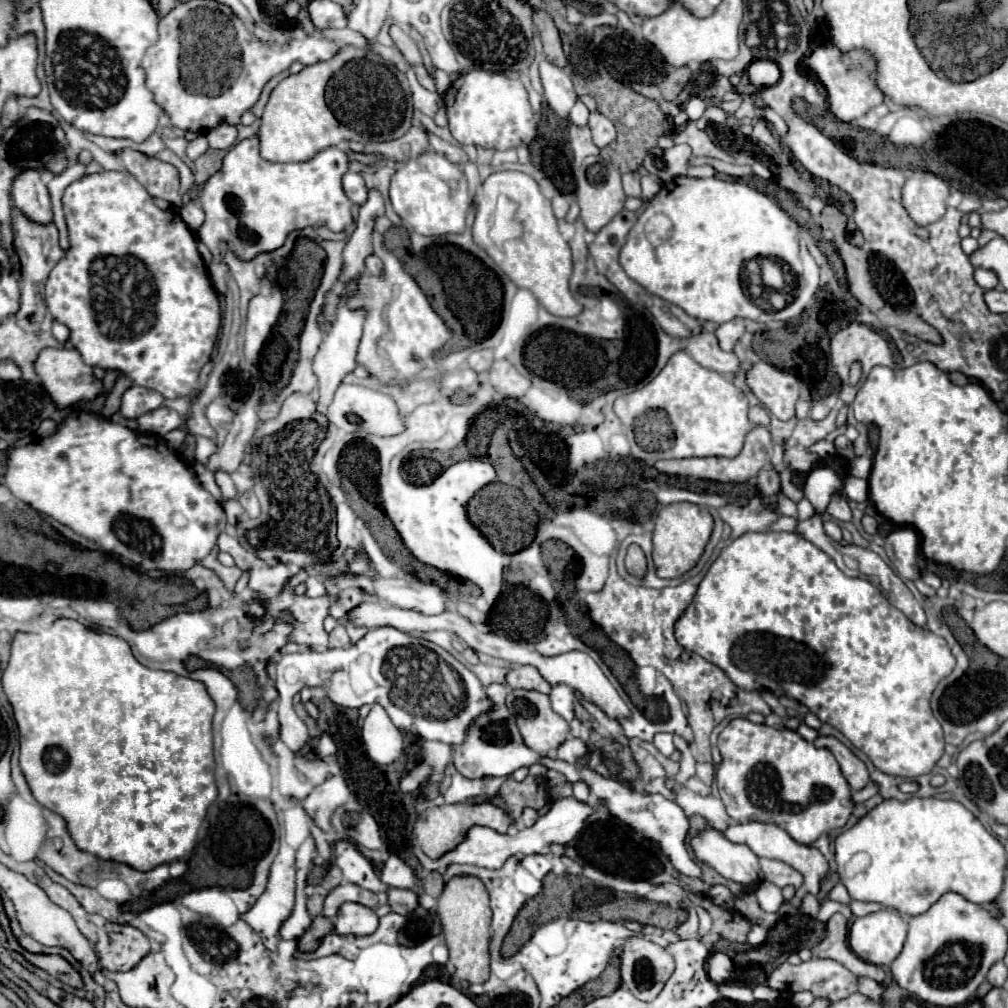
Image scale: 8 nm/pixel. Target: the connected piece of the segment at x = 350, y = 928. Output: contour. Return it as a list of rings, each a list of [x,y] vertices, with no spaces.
[[[357,902],[343,904],[339,914],[335,916],[335,932],[337,934],[353,934],[353,936],[369,936],[379,926],[379,916],[375,910],[361,906]]]

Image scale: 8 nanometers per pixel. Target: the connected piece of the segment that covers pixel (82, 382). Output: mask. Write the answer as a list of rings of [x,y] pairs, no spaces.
[[[45,348],[41,356],[37,356],[35,372],[41,378],[41,384],[45,384],[49,396],[53,396],[57,408],[67,408],[81,400],[93,400],[105,390],[103,382],[93,374],[93,368],[87,366],[81,356],[77,356],[75,348]]]

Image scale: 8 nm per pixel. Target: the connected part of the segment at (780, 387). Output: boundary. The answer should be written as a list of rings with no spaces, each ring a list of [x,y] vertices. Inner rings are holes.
[[[759,360],[749,370],[747,384],[773,416],[779,420],[791,420],[795,416],[795,402],[801,388],[801,380],[795,374]]]

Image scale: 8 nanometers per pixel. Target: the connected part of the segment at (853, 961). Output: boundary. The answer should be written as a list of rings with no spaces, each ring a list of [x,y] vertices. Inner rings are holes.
[[[833,914],[827,922],[827,936],[811,948],[815,958],[831,958],[845,968],[849,968],[853,974],[861,978],[871,978],[875,982],[885,980],[885,970],[881,966],[863,962],[859,956],[855,956],[847,944],[847,918],[843,914]]]

